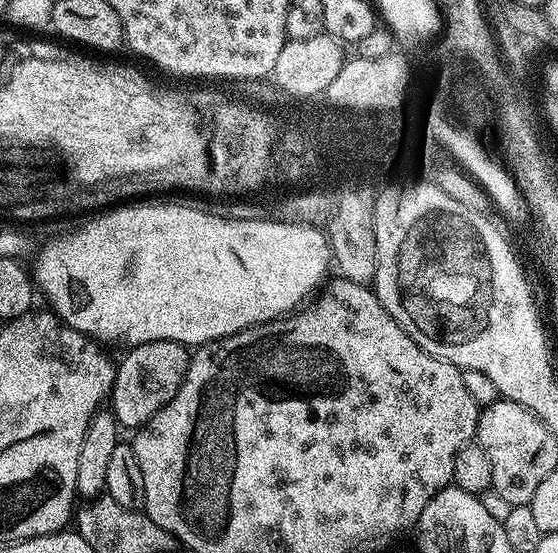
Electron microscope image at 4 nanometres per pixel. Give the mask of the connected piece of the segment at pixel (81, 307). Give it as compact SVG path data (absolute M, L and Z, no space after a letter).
M138 201L133 205L122 205L122 208L120 208L119 211L115 211L114 209L103 210L102 213L106 217L105 221L91 223L91 228L87 229L87 231L77 231L74 235L74 239L62 239L55 247L50 247L50 252L48 253L48 258L50 259L50 272L46 278L48 293L44 296L44 299L45 302L51 303L47 304L49 304L54 314L57 315L62 322L67 323L72 329L79 331L81 335L87 335L89 339L95 340L102 345L107 345L106 343L126 343L125 346L131 348L140 345L141 343L147 343L148 341L176 341L177 343L184 343L187 345L201 345L203 343L209 343L215 339L223 339L225 335L234 335L235 332L242 331L245 327L252 327L260 323L268 323L272 319L277 319L285 316L287 313L293 312L295 308L303 302L301 299L304 298L310 290L312 290L311 292L315 290L314 285L325 275L326 266L328 268L331 266L332 256L328 246L327 236L323 234L323 232L321 235L321 233L314 228L314 225L298 222L275 221L273 218L270 220L270 217L263 217L260 219L243 219L241 217L235 217L235 219L221 219L220 216L213 215L210 211L201 211L198 207L185 207L182 203L162 202L166 201Z

